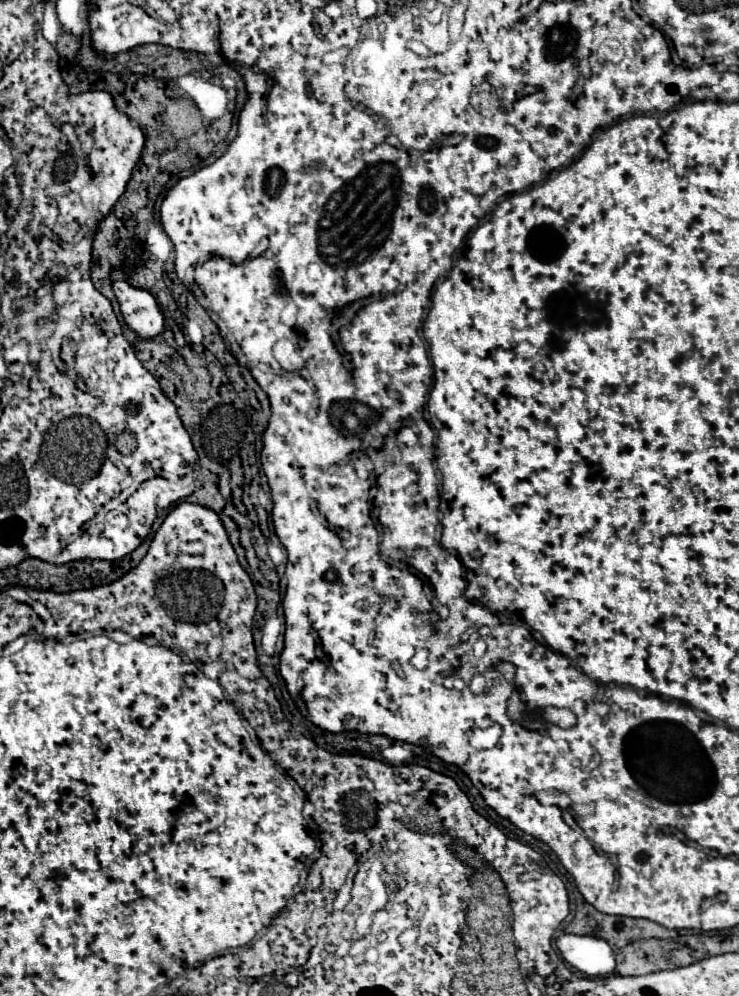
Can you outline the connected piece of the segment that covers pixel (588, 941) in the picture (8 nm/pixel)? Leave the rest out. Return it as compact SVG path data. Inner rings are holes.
M564 933L556 939L556 947L564 961L584 975L598 977L614 971L614 951L610 943L600 937Z

